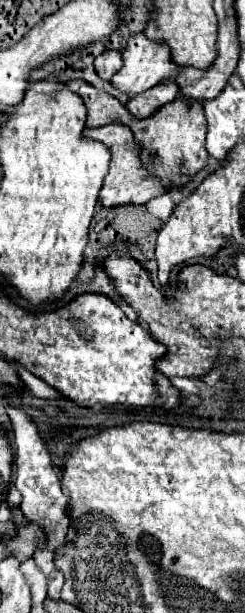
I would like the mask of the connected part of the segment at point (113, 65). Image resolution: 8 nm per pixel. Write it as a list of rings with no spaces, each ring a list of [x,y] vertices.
[[[106,49],[104,53],[100,53],[94,59],[94,69],[96,69],[98,77],[106,79],[106,81],[110,81],[114,77],[114,73],[120,71],[120,65],[122,65],[122,59],[120,59],[120,51],[116,51],[116,49]]]

